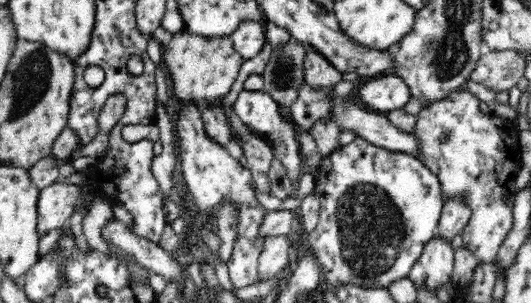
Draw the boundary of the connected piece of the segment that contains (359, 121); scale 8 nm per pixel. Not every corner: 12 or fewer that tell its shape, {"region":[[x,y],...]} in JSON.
{"region":[[334,99],[341,131],[394,152],[420,155],[416,131],[386,114]]}

